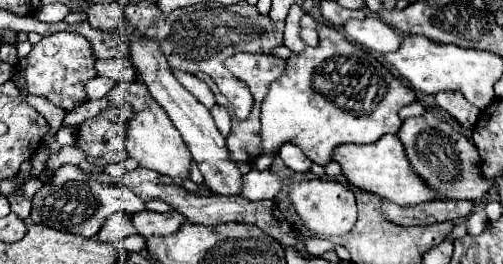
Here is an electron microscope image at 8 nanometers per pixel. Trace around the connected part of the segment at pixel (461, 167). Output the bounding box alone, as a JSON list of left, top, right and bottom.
[397,111,487,201]

